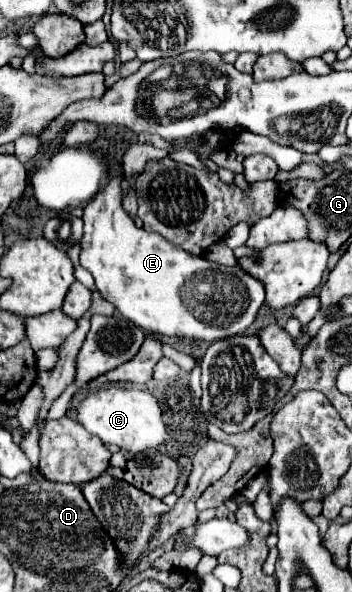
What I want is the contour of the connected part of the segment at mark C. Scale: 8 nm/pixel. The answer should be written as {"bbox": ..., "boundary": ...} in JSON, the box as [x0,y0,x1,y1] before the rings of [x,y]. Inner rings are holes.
{"bbox":[77,387,167,455],"boundary":[[[103,387],[83,399],[77,411],[77,421],[85,425],[89,433],[97,435],[103,443],[115,443],[131,455],[145,455],[149,451],[161,449],[167,443],[163,411],[151,393],[141,389]]]}

